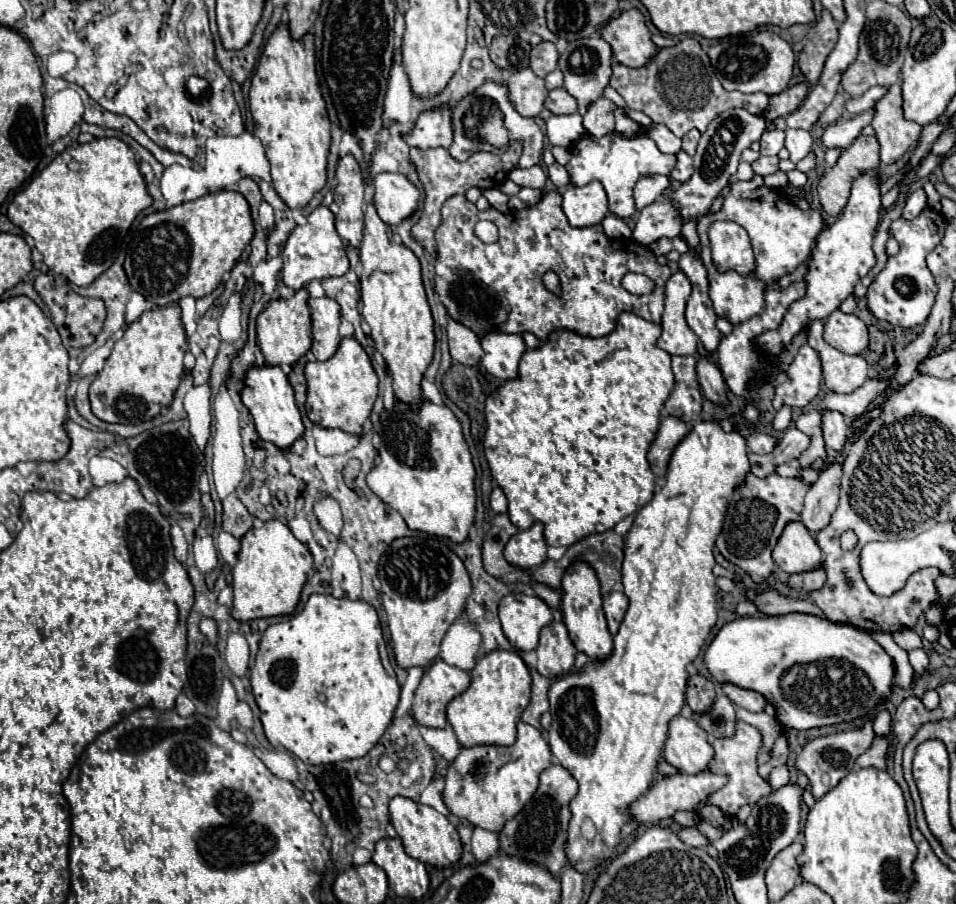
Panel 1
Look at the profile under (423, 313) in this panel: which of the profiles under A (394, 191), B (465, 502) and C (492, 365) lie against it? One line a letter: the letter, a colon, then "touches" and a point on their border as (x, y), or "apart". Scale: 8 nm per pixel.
A: touches (379, 216)
B: touches (409, 404)
C: apart

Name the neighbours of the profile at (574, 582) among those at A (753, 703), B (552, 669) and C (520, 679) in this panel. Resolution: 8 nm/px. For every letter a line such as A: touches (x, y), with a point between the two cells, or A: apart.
A: apart
B: touches (569, 636)
C: apart

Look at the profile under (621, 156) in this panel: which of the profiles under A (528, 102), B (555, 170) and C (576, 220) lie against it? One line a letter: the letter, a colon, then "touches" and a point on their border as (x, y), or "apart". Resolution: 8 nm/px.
A: apart
B: touches (568, 174)
C: touches (602, 186)

